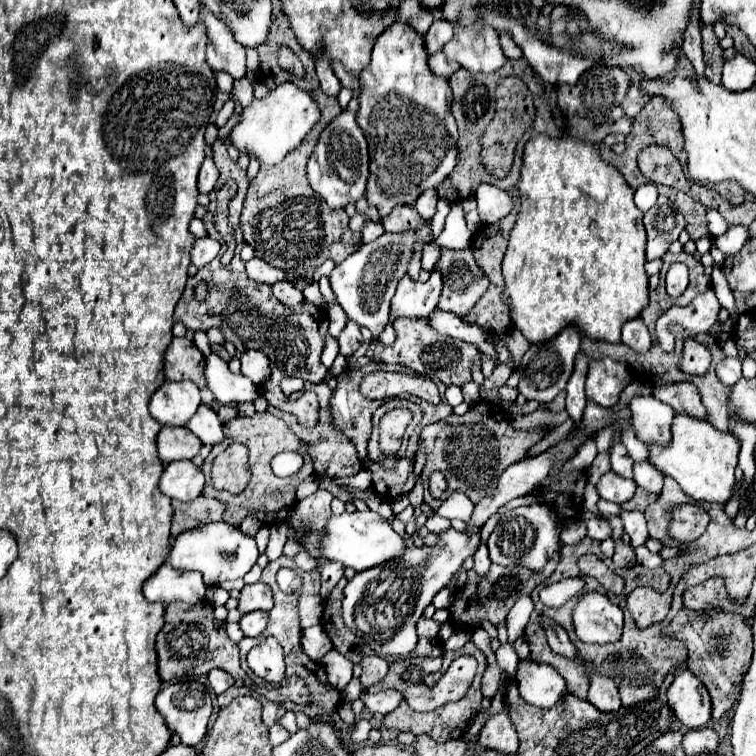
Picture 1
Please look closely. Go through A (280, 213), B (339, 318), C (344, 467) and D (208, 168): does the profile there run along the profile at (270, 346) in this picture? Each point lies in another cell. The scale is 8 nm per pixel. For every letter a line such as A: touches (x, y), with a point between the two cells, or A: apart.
A: touches (240, 214)
B: touches (328, 321)
C: touches (276, 407)
D: touches (216, 166)

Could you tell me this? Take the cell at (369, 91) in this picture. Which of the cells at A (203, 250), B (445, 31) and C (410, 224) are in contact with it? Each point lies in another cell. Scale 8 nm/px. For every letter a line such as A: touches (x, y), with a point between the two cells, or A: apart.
A: apart
B: touches (425, 46)
C: touches (396, 206)

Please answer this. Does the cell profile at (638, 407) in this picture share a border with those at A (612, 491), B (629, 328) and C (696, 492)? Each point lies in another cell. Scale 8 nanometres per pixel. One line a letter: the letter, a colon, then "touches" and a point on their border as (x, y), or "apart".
A: apart
B: apart
C: touches (670, 436)

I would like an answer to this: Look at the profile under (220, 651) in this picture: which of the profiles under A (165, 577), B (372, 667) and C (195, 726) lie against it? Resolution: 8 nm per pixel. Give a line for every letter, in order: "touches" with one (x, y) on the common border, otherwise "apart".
A: touches (186, 602)
B: apart
C: touches (175, 680)

